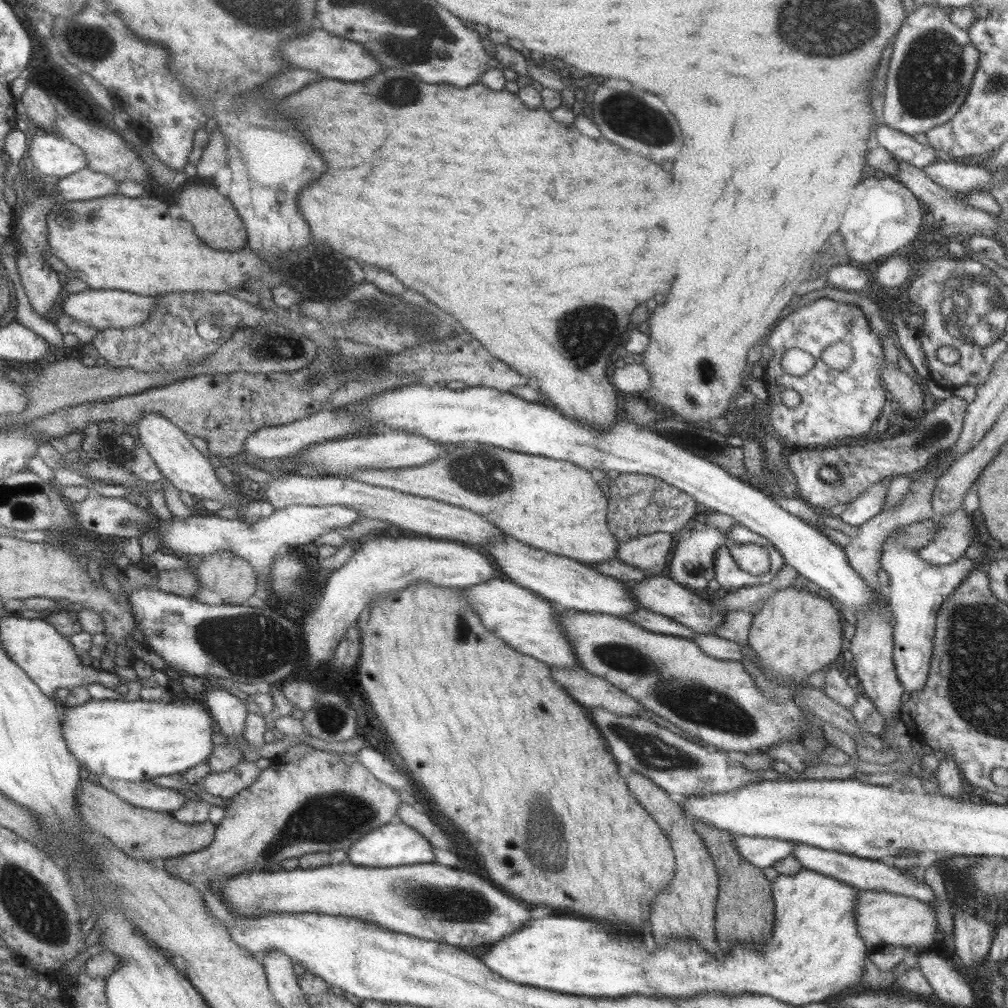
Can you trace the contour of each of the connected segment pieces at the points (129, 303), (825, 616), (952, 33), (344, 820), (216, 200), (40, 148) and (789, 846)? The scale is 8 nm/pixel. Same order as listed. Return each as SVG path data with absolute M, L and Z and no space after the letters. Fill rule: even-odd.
M88 289L83 292L69 293L61 301L60 308L64 316L75 319L79 325L87 325L99 331L139 326L149 318L149 313L154 307L153 296L139 296L132 292L111 289Z
M792 586L774 592L764 600L763 606L753 615L747 642L757 656L759 669L771 677L779 678L783 683L804 683L810 674L817 673L830 665L846 647L843 638L843 619L836 606L822 596L811 594L807 590L795 590Z
M922 4L907 14L904 20L895 35L887 64L881 120L883 125L893 130L913 136L947 122L959 110L977 66L978 52L969 42L967 31L955 26L948 14L935 4Z
M292 743L284 753L270 758L270 765L260 769L257 778L231 798L231 804L224 808L223 818L215 827L212 841L204 849L166 858L160 865L171 876L203 891L239 873L279 865L284 858L299 858L311 852L346 851L366 832L396 821L398 805L399 796L394 790L379 782L353 753L327 752Z
M189 184L183 188L176 188L173 197L175 204L181 210L180 219L191 223L194 234L207 246L214 250L239 251L246 246L246 228L242 220L233 209L232 203L221 194L217 193L215 187L203 186L203 184Z
M33 136L28 141L26 156L31 159L35 172L43 176L65 178L86 166L83 150L64 137Z
M734 835L734 847L749 864L757 868L773 866L777 860L792 854L794 843L776 838L753 838Z

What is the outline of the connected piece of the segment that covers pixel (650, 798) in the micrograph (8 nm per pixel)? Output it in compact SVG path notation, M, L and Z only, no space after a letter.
M634 771L627 775L626 785L635 801L647 811L661 832L666 835L676 862L672 881L656 894L652 902L653 908L647 916L651 923L653 940L661 946L669 941L695 942L708 954L716 957L720 948L715 942L714 908L720 884L708 850L701 837L694 831L681 805L676 801L671 801L665 791Z

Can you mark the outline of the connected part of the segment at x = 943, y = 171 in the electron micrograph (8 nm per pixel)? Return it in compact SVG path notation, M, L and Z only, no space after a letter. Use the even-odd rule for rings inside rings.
M943 158L927 163L920 169L931 181L945 190L958 195L983 191L993 173L985 171L975 162L961 163L955 159Z

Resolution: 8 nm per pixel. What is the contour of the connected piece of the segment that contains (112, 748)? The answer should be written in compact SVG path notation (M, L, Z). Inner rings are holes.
M89 700L85 704L62 707L60 726L66 749L75 762L83 764L95 776L135 781L149 781L155 776L180 774L210 755L213 718L199 702L179 700L179 704L161 704L147 700Z

